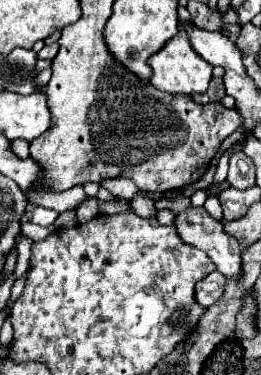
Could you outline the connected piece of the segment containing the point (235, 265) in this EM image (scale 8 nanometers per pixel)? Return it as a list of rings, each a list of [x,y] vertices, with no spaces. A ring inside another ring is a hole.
[[[187,207],[175,215],[175,231],[187,245],[193,245],[207,253],[217,265],[217,271],[225,277],[237,279],[241,273],[241,245],[225,233],[223,223],[215,221],[203,207]]]

